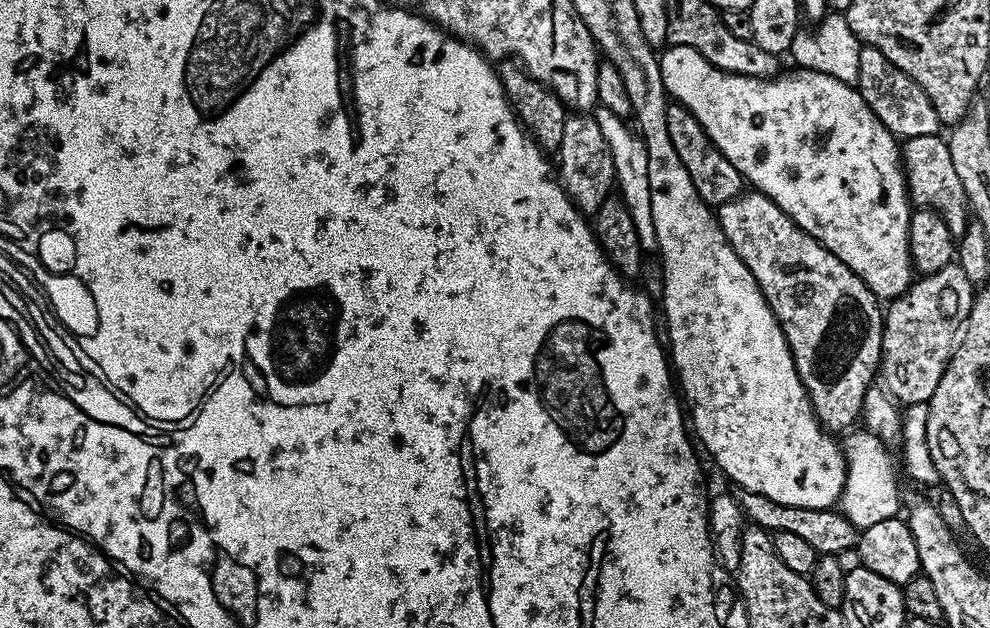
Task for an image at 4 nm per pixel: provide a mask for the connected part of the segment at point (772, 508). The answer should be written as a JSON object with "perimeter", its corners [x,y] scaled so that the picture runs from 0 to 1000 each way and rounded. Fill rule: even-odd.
{"perimeter":[[[746,774],[740,775],[738,790],[745,798],[753,823],[763,839],[771,841],[777,849],[793,847],[807,850],[829,887],[844,885],[847,879],[857,879],[866,871],[867,842],[861,836],[853,817],[839,809],[811,809],[810,806],[794,806],[782,799],[782,793],[774,793],[770,787],[762,787],[758,780]]]}

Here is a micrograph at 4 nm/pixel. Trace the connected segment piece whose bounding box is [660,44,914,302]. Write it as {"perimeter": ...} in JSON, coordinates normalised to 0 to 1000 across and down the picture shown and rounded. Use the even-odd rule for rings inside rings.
{"perimeter":[[[684,70],[667,89],[667,110],[676,154],[705,191],[751,285],[867,436],[890,479],[900,481],[921,457],[923,428],[917,379],[923,331],[913,285],[911,236],[862,135],[846,131],[838,118],[815,111],[804,111],[801,121],[781,121],[779,127],[730,115],[697,73]]]}

